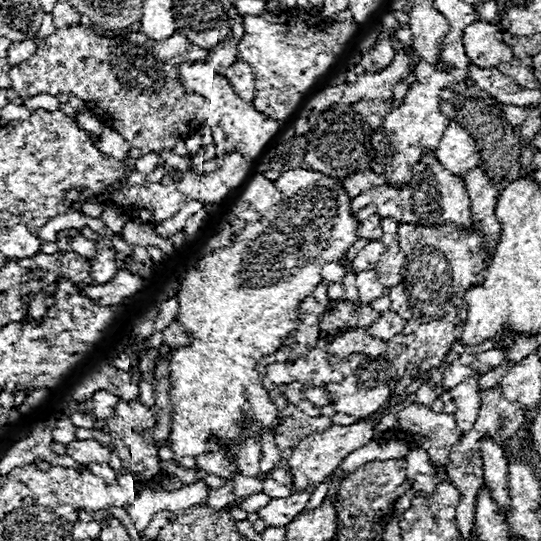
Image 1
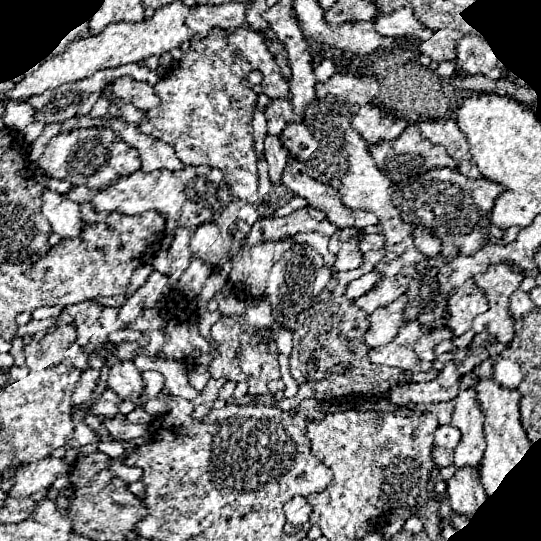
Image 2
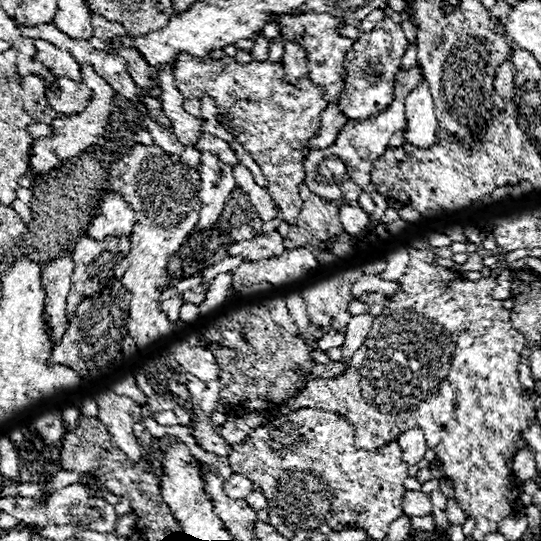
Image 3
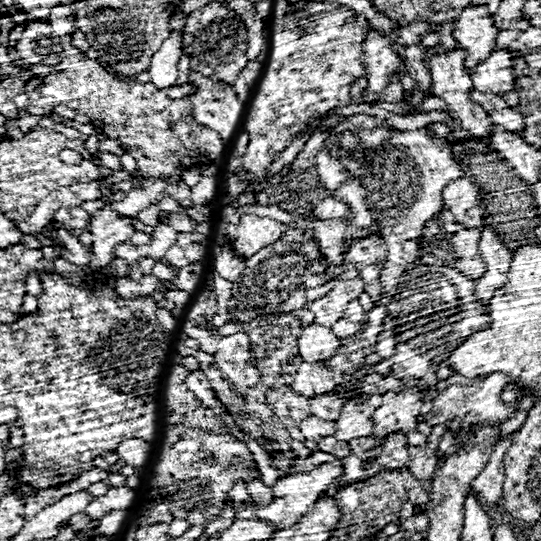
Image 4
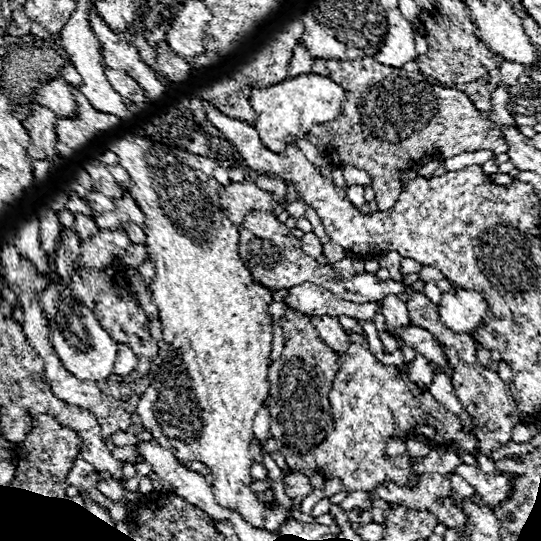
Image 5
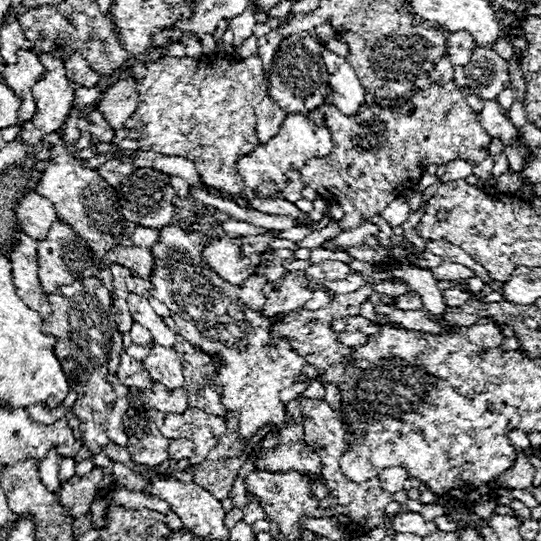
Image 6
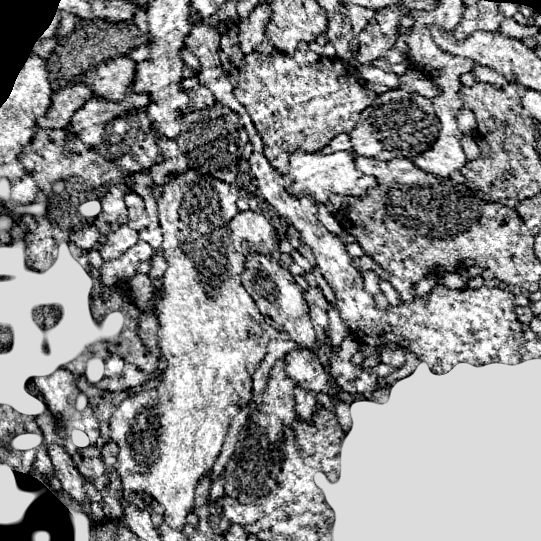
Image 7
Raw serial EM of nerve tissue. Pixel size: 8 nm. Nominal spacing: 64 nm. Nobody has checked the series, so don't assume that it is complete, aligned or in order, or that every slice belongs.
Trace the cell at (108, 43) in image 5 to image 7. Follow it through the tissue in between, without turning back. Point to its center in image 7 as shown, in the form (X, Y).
(471, 339)

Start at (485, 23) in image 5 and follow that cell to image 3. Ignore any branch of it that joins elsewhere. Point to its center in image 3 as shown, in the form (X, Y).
(532, 26)

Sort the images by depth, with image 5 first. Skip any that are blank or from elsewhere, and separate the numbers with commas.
5, 7, 1, 6, 4, 2, 3

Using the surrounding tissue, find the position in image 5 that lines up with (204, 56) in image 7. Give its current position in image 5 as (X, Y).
(139, 78)

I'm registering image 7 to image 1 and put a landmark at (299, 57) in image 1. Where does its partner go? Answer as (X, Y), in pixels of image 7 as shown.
(315, 97)

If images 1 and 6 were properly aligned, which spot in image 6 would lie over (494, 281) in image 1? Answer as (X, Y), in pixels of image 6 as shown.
(32, 326)

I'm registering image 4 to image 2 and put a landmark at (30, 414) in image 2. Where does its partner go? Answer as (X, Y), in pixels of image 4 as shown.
(18, 175)

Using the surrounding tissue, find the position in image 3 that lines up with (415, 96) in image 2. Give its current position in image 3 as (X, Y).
(58, 209)

